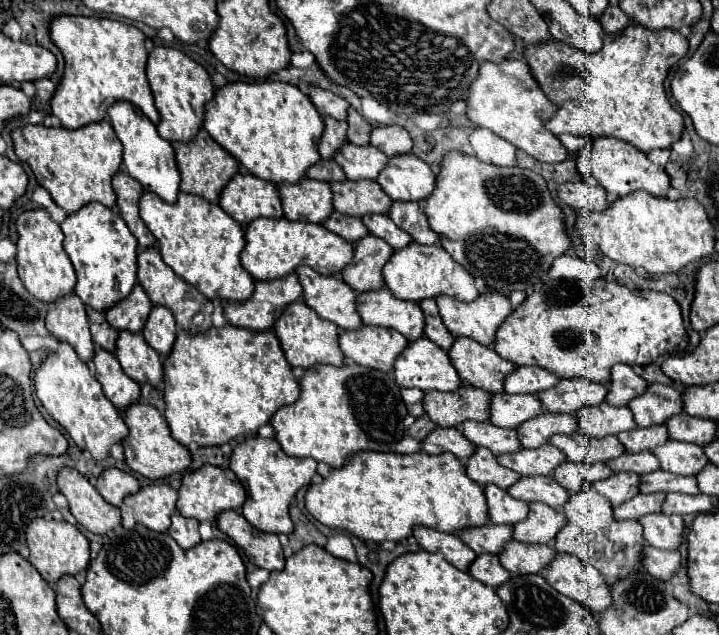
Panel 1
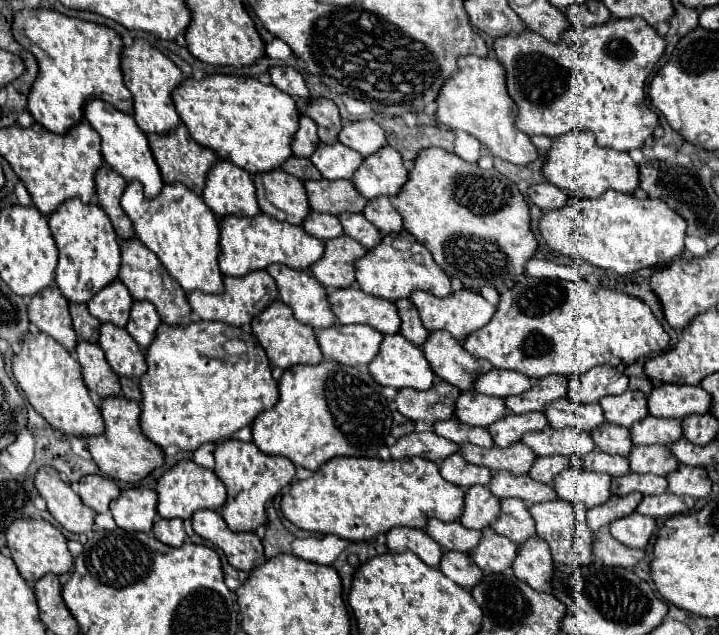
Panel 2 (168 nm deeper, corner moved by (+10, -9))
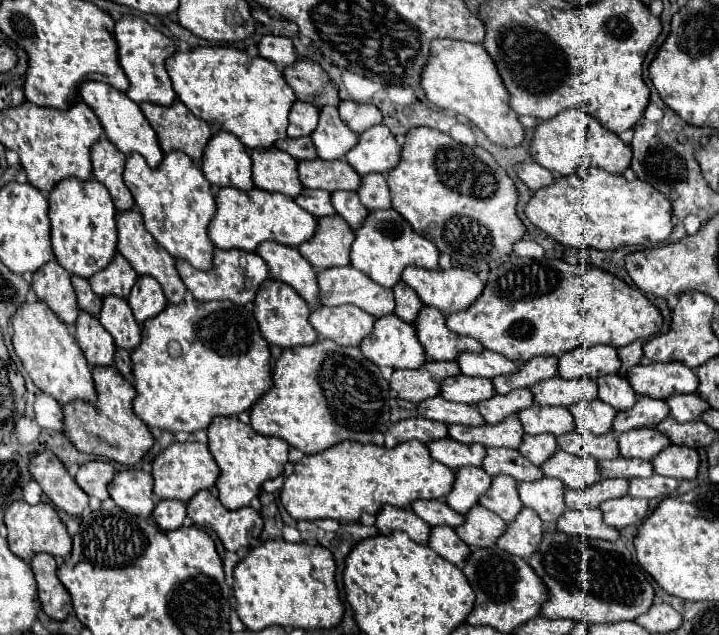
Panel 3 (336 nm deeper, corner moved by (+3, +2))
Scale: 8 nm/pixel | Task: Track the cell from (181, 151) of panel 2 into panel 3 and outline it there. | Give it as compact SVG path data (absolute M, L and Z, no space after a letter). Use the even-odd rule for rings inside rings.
M175 100L169 108L143 102L141 110L151 128L157 132L163 152L179 150L185 152L193 162L201 162L205 146L213 136L207 122L195 118L181 100Z

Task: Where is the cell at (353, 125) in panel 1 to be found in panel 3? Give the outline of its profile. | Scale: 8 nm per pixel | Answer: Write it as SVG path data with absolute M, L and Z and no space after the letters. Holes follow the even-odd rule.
M297 60L293 66L281 68L285 80L297 94L297 100L313 104L317 108L337 106L339 92L331 84L327 72L313 60Z

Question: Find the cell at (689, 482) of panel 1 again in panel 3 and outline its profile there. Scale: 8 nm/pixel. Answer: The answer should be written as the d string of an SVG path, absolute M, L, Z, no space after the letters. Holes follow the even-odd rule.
M615 458L615 460L601 460L599 462L603 478L649 478L655 474L653 464L647 460L637 458Z

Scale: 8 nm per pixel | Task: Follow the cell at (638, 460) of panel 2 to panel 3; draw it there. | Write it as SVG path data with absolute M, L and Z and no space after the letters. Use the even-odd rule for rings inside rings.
M639 428L635 432L627 432L619 436L619 450L621 456L625 458L653 460L667 446L671 446L669 438L657 428Z

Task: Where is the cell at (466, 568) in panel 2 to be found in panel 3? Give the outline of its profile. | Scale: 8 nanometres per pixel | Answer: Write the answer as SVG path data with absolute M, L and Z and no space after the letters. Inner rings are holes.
M439 526L431 530L431 538L429 538L429 546L445 560L449 560L455 566L463 566L463 562L469 558L467 554L471 554L471 548L467 544L463 544L463 540L457 536L457 532L453 528L447 526Z

